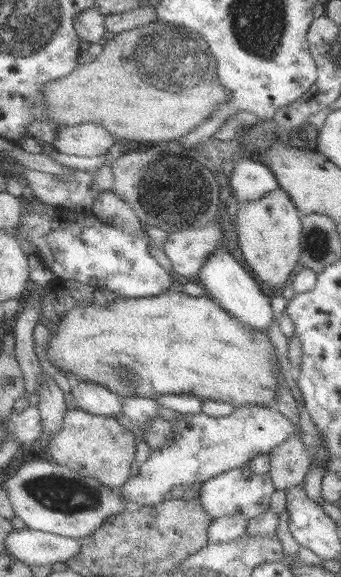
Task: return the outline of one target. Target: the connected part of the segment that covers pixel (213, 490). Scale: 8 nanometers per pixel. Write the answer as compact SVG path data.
M247 466L233 468L231 471L210 479L202 486L200 497L203 509L207 511L211 522L221 517L243 515L245 519L253 519L268 510L271 494L275 490L269 474L257 475L251 473Z

